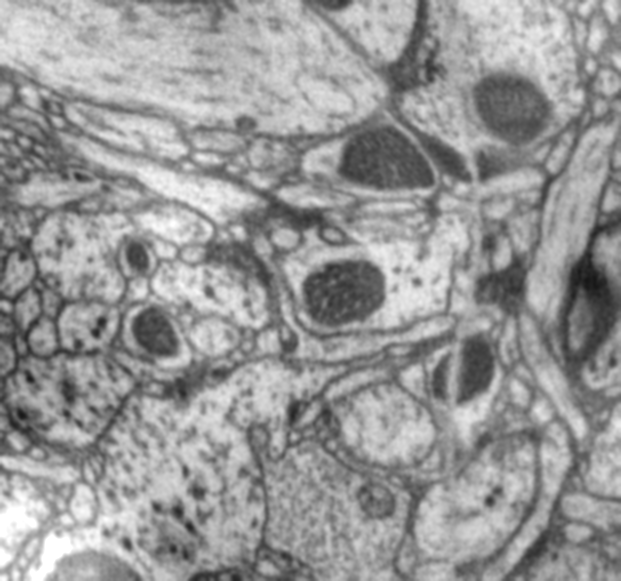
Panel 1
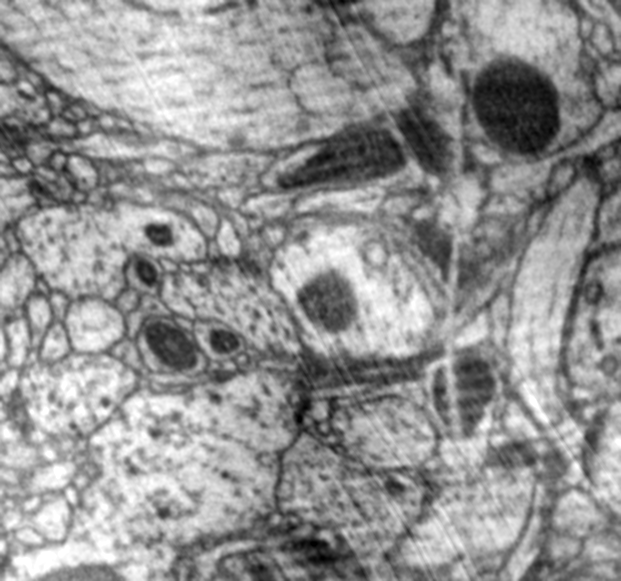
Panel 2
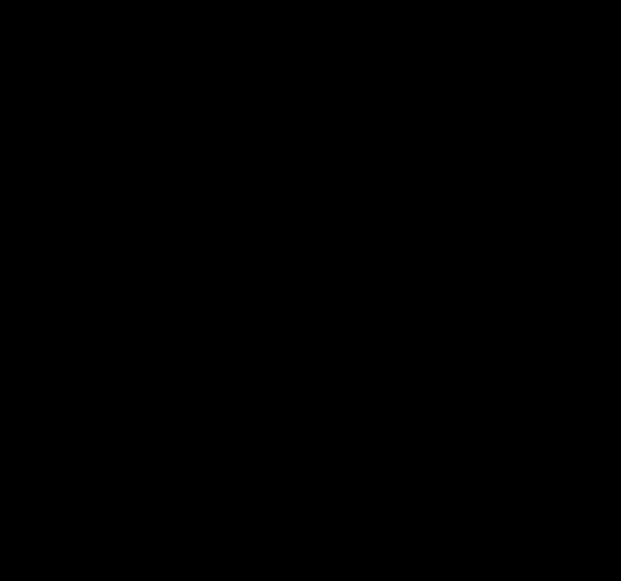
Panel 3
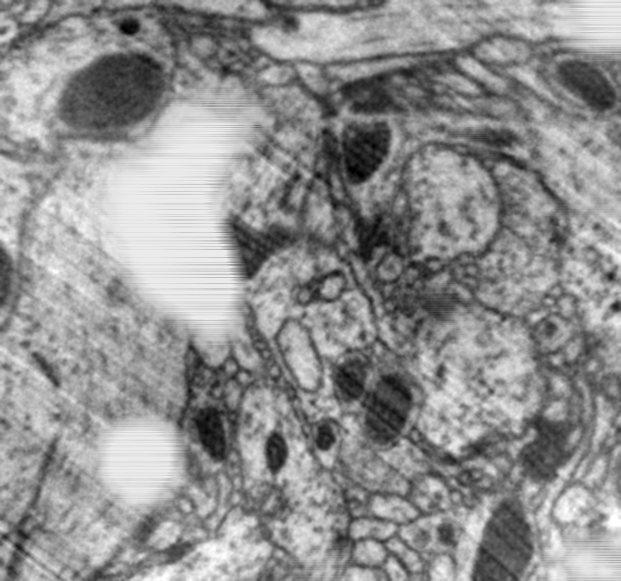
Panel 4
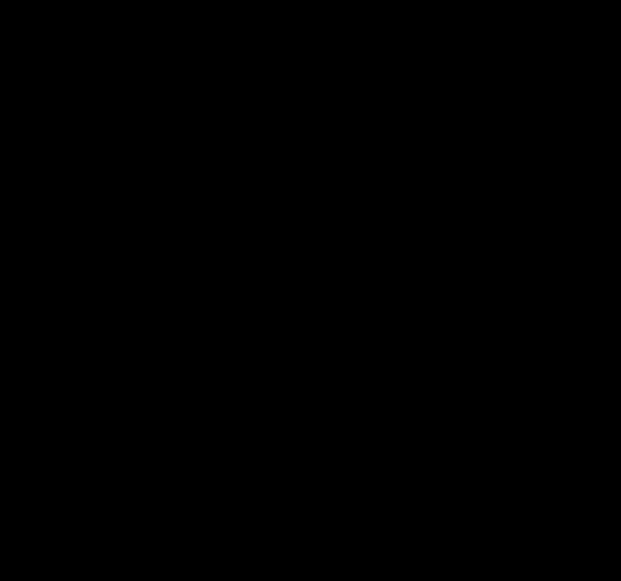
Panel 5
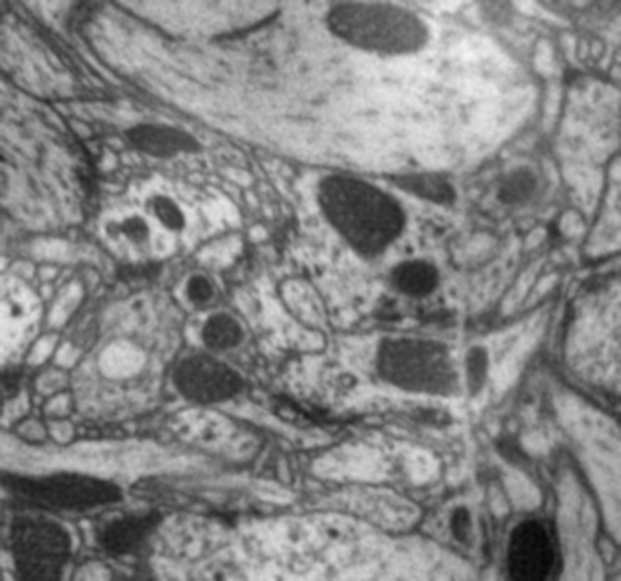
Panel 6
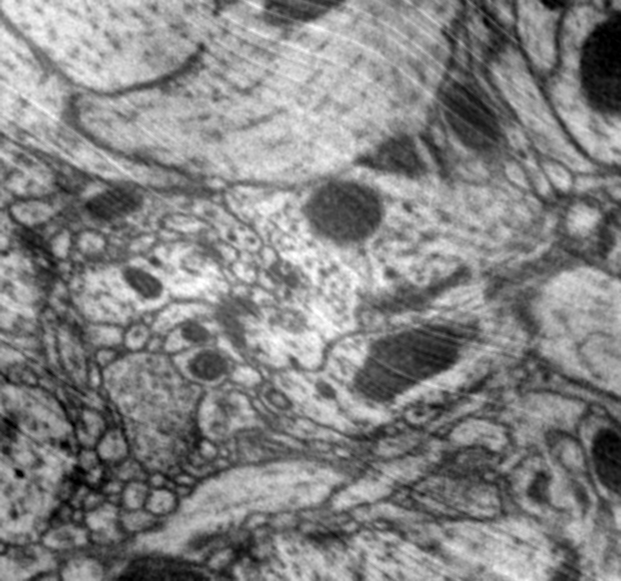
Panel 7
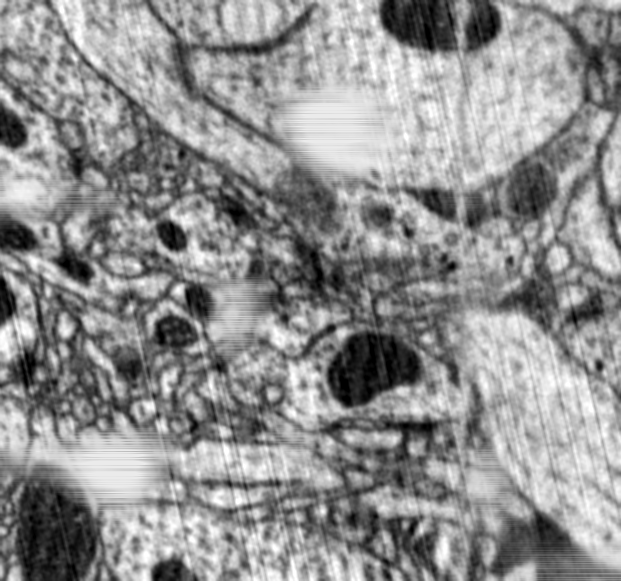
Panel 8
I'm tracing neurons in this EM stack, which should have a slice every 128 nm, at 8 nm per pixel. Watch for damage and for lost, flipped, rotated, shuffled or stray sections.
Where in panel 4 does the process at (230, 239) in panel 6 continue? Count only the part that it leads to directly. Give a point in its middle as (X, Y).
(246, 350)

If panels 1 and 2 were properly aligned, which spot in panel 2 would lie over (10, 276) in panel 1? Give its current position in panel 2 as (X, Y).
(11, 270)

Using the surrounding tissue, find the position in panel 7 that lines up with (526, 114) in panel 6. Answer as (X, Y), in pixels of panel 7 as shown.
(435, 18)

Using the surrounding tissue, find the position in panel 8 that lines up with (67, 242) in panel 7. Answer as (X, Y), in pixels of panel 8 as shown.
(112, 171)

